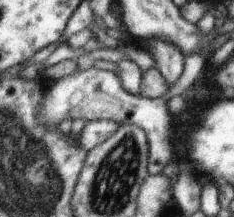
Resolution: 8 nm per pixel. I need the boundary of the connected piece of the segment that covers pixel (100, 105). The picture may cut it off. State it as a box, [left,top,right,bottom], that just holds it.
[38,52,207,175]

